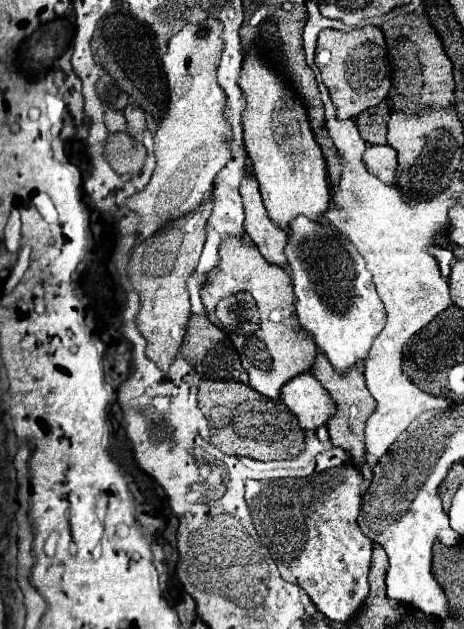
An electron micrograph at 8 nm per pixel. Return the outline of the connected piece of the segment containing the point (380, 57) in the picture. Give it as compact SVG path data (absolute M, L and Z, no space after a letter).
M367 25L347 33L323 29L319 33L315 61L337 107L337 119L353 119L365 109L377 107L391 89L391 65L387 59L385 37L379 27Z

